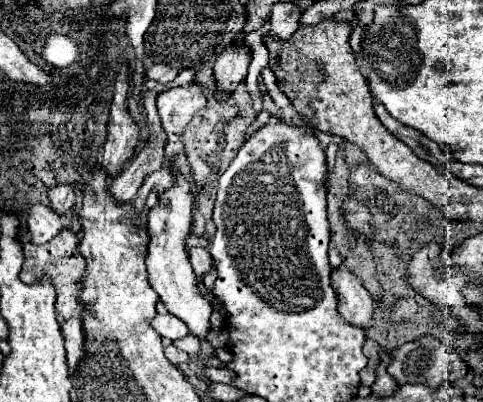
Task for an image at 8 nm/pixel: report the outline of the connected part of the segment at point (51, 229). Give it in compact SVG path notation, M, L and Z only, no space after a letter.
M34 203L30 207L26 223L28 223L28 231L32 235L32 243L36 243L36 245L50 241L62 229L60 217L50 207L46 207L42 203Z

